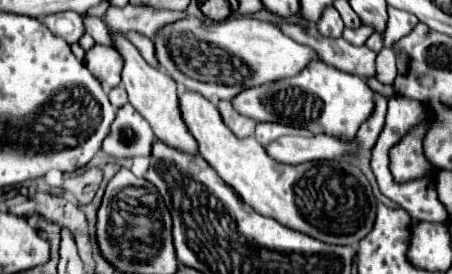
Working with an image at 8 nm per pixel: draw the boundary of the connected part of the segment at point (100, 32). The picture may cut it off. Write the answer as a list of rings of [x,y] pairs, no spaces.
[[[88,16],[86,20],[84,20],[84,24],[86,24],[86,34],[90,34],[94,40],[96,40],[96,44],[108,44],[110,48],[114,48],[112,44],[110,44],[110,28],[102,22],[102,18],[94,18],[94,16]]]

